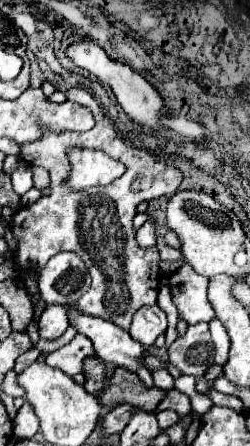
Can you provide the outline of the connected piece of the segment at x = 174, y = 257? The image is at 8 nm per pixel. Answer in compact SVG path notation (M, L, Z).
M161 233L157 235L156 246L159 251L160 258L163 261L169 261L169 262L177 261L179 260L179 258L182 257L182 254L178 249L168 246L164 242L163 234Z

